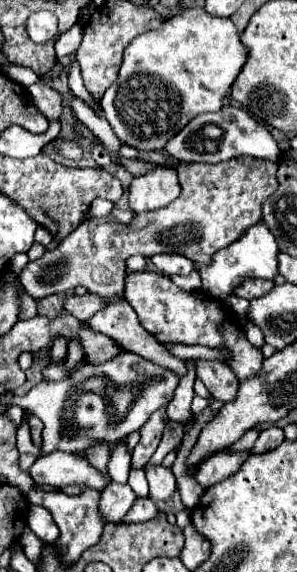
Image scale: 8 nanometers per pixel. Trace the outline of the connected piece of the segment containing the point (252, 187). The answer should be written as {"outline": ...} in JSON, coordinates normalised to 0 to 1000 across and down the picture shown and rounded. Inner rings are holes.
{"outline":[[[801,273],[734,287],[606,287],[593,290],[613,339],[552,364],[498,374],[458,374],[438,392],[404,392],[384,378],[296,381],[283,385],[222,420],[195,427],[189,437],[155,437],[155,444],[88,465],[88,510],[135,524],[168,514],[242,507],[283,500],[303,510],[370,521],[370,535],[323,545],[296,570],[343,584],[370,584],[411,598],[411,608],[471,619],[478,626],[566,643],[599,661],[633,654],[626,633],[559,619],[552,605],[525,598],[465,563],[451,538],[411,528],[418,486],[424,486],[424,451],[444,444],[519,448],[545,441],[593,441],[640,451],[660,462],[700,462],[721,441],[795,423],[842,395],[875,388],[882,357],[936,329],[929,287],[909,280]],[[896,318],[916,318],[896,325]]]}

